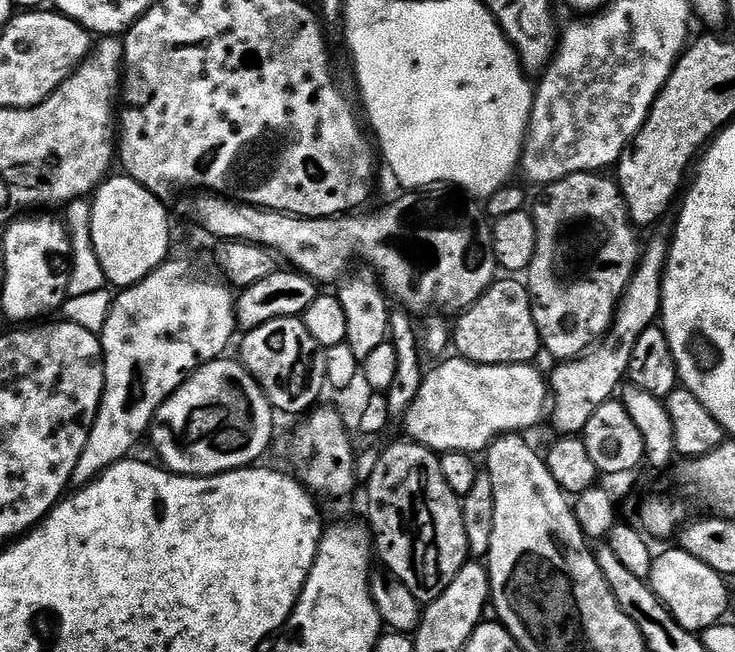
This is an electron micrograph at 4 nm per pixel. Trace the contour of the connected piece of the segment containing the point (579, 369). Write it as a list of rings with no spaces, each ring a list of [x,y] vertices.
[[[663,251],[652,252],[639,261],[632,273],[632,281],[626,286],[624,296],[616,306],[612,318],[612,327],[608,335],[599,341],[598,347],[589,354],[567,361],[558,366],[550,376],[550,424],[560,431],[564,438],[572,438],[583,433],[586,422],[590,422],[590,414],[598,410],[598,406],[609,403],[620,383],[625,383],[630,366],[630,354],[638,338],[648,328],[657,323],[660,315],[660,291],[666,256]]]

